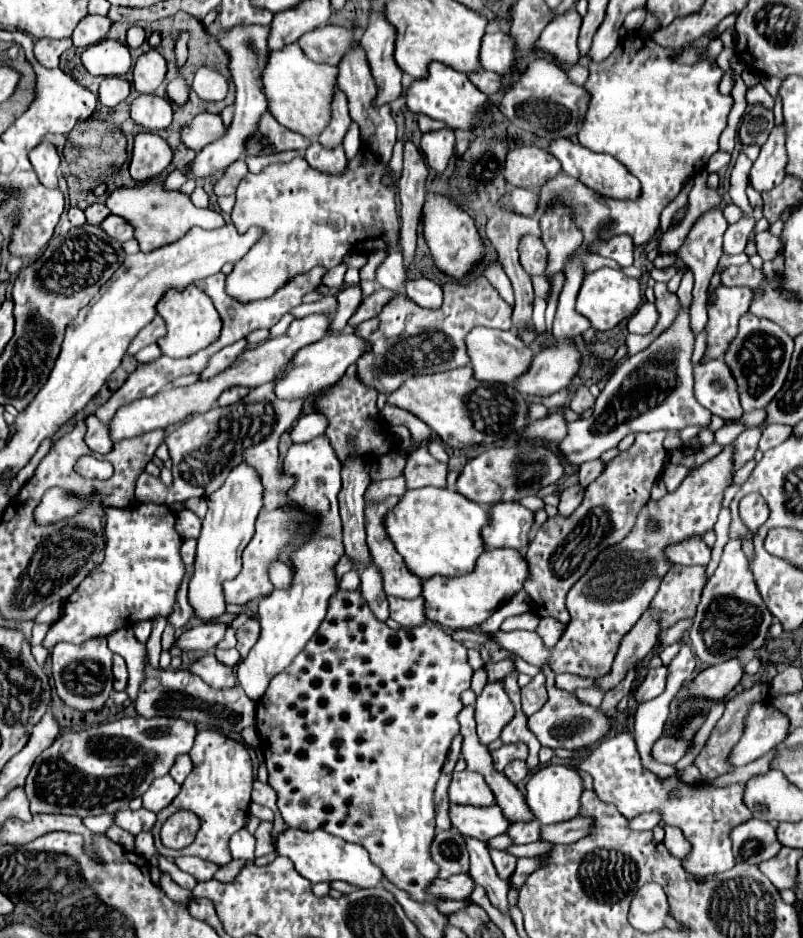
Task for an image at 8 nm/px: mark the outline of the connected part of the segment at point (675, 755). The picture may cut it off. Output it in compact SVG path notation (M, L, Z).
M664 735L660 737L654 747L652 747L652 755L656 761L660 763L668 763L668 765L676 765L682 757L688 755L688 751L694 747L694 739L684 739L684 737L676 737L676 735Z

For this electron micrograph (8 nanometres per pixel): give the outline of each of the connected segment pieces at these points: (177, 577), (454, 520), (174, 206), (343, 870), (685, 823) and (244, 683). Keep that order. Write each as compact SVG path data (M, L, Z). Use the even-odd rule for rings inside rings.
M140 503L128 509L106 509L106 557L66 599L62 617L52 623L42 645L46 649L60 641L80 645L94 637L108 637L128 627L128 623L150 621L158 615L168 619L186 575L180 557L182 537L176 533L174 523L174 511L164 505Z
M422 487L406 491L400 503L384 515L384 529L402 555L406 567L420 579L432 575L464 575L472 571L484 551L480 529L488 521L488 511L458 491Z
M146 181L146 183L136 183L132 187L116 187L114 191L110 191L110 195L106 199L106 207L112 213L126 219L134 227L134 239L138 241L140 251L144 251L144 253L154 251L156 247L168 245L176 239L184 237L186 231L194 225L206 227L206 229L224 225L224 219L220 213L216 213L208 207L206 209L194 207L186 193L182 193L180 189L170 191L164 187L162 181Z
M286 829L282 835L276 839L276 851L278 855L290 857L296 871L308 879L310 883L322 883L322 881L346 881L358 889L366 887L378 887L382 883L382 873L380 869L370 861L368 851L356 843L348 843L340 837L334 837L326 833L324 829L316 831L302 831L302 829Z
M620 733L616 737L606 737L594 751L580 763L582 771L588 771L594 779L594 793L614 803L616 809L630 820L642 813L656 811L664 823L676 825L684 831L684 837L692 845L690 853L682 859L682 867L688 875L702 879L708 875L724 873L734 867L734 855L730 847L730 831L752 819L748 807L744 807L742 793L744 785L728 787L708 787L708 785L688 785L676 775L660 779L652 771L644 769L640 755L630 733Z
M320 435L306 443L294 443L282 461L282 471L284 475L294 477L294 485L288 489L288 497L300 507L302 513L312 517L312 531L306 537L306 541L296 551L290 553L290 565L292 565L290 587L274 589L270 595L260 599L258 603L258 615L262 625L260 639L256 647L248 653L248 657L242 659L236 667L236 677L240 687L254 701L258 701L264 695L270 679L276 673L284 671L288 663L292 663L292 659L304 649L308 639L316 633L316 629L324 621L328 611L328 601L338 591L336 565L344 555L342 525L338 515L342 465L336 459L336 453L330 447L328 439Z

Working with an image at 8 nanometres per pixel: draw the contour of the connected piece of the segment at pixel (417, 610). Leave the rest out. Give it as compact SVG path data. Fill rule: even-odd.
M388 597L390 605L390 617L398 621L402 627L412 627L412 625L422 625L426 623L424 619L424 599L398 599L398 597Z

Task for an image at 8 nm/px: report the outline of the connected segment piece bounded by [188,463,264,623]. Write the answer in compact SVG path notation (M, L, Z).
M240 463L234 467L220 489L208 497L208 513L202 521L202 533L198 537L198 553L194 563L194 575L188 585L188 601L194 607L194 615L204 623L224 613L222 581L240 573L240 555L246 543L254 535L254 523L262 509L264 487L254 467Z

